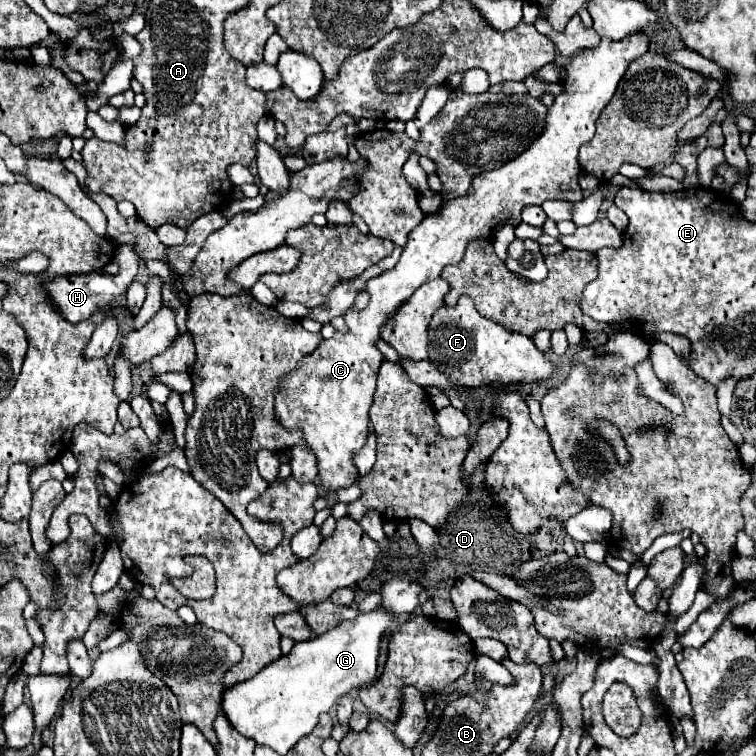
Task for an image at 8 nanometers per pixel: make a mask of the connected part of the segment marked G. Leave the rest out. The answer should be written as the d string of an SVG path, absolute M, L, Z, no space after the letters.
M375 609L353 621L343 621L321 637L295 643L289 655L281 655L249 681L225 689L221 695L223 715L243 737L287 755L301 737L315 729L319 715L327 713L341 695L375 681L379 643L391 629L391 621L391 613Z

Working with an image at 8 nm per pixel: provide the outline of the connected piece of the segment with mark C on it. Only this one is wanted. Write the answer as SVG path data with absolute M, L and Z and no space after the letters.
M633 33L631 37L625 37L621 41L613 39L601 39L597 47L581 49L577 55L571 57L571 61L565 65L567 79L565 79L565 93L555 97L553 107L545 115L545 129L543 133L531 143L527 151L523 151L517 159L505 163L499 169L483 171L473 177L469 191L463 197L449 199L441 205L437 213L425 215L425 219L409 233L407 247L403 249L403 255L395 269L385 271L381 277L375 277L367 283L367 291L371 295L371 303L365 311L349 309L343 319L349 327L349 333L335 333L331 339L321 341L321 345L307 357L303 357L297 367L285 375L275 391L275 419L279 425L283 425L287 431L299 429L303 433L305 447L315 455L319 477L325 491L335 493L341 487L353 485L357 479L357 467L353 463L353 455L365 445L369 435L369 407L373 403L377 373L383 361L383 355L377 351L375 341L379 339L379 327L397 311L397 307L409 299L409 295L429 279L435 279L441 275L445 265L453 265L461 261L467 245L475 239L489 239L497 229L503 225L517 227L521 223L521 211L527 205L541 205L547 199L569 199L569 201L581 201L583 189L577 183L577 177L581 173L581 165L577 161L579 147L589 143L595 135L595 121L603 107L611 101L617 83L621 81L625 69L635 57L641 57L645 51L649 51L649 35L645 33Z

